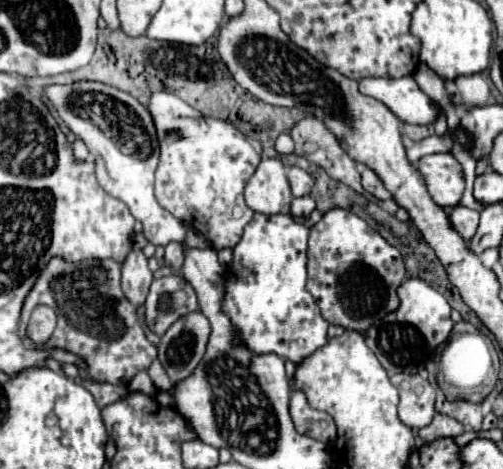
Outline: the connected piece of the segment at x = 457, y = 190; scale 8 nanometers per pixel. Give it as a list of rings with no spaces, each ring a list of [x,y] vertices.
[[[431,154],[421,158],[417,166],[427,182],[431,198],[439,206],[453,208],[459,204],[465,190],[465,176],[453,154]]]

